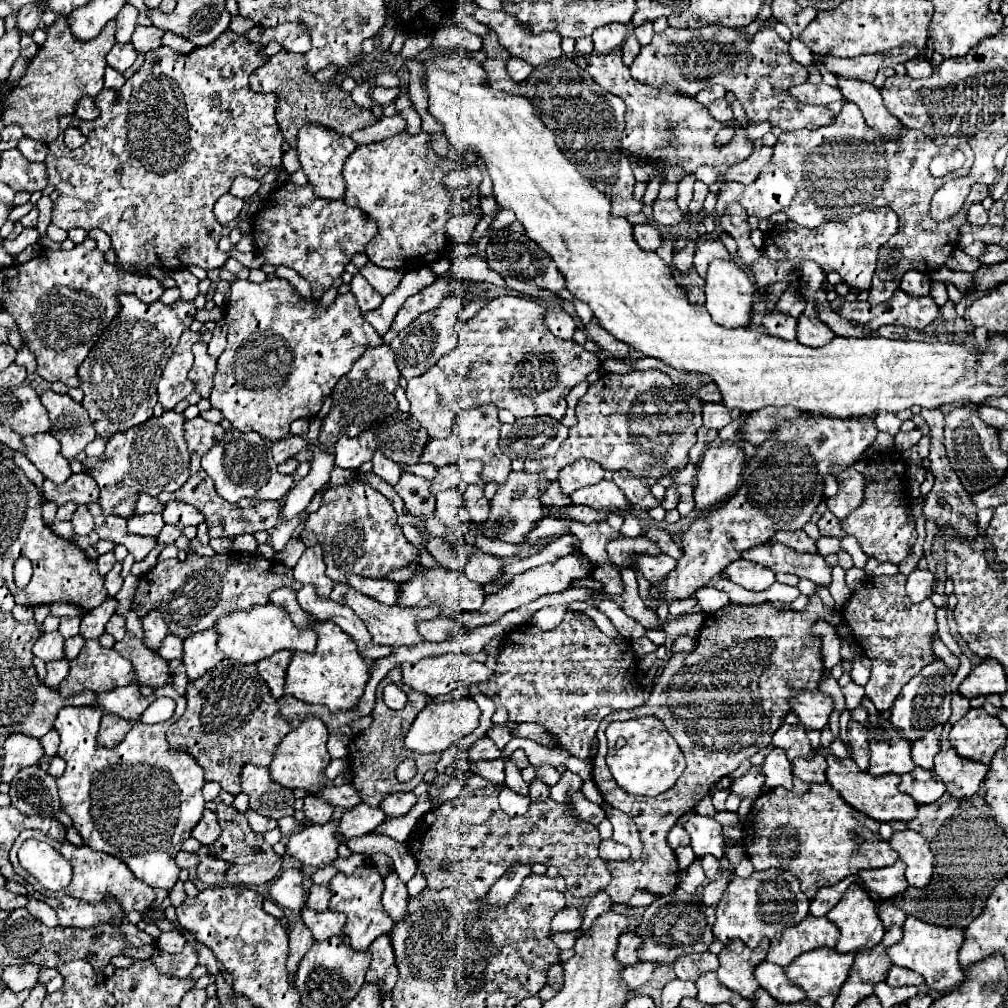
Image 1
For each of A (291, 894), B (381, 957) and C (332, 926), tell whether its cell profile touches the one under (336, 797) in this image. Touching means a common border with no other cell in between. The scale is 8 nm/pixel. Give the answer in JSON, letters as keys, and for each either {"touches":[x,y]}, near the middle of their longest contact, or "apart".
{"A":"apart","B":"apart","C":"apart"}

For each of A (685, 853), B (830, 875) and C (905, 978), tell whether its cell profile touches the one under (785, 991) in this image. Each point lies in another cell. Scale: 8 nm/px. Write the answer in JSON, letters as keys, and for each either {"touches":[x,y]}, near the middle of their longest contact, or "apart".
{"A":"apart","B":"apart","C":"apart"}

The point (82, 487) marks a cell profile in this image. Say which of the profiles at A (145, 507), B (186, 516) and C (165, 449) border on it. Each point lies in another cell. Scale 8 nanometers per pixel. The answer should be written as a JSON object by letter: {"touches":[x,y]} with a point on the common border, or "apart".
{"A":"apart","B":"apart","C":{"touches":[94,481]}}

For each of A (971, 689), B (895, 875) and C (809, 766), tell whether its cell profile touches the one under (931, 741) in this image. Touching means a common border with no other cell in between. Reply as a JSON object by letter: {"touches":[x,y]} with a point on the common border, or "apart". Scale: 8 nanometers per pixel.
{"A":"apart","B":"apart","C":"apart"}

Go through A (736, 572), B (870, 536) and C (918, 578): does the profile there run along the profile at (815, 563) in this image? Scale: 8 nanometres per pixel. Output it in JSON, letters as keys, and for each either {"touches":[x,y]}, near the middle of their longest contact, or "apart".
{"A":{"touches":[759,564]},"B":"apart","C":"apart"}

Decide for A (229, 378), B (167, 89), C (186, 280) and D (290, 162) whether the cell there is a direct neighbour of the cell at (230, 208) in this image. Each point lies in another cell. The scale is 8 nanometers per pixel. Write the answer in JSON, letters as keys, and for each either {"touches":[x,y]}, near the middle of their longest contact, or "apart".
{"A":"apart","B":{"touches":[213,209]},"C":"apart","D":"apart"}

